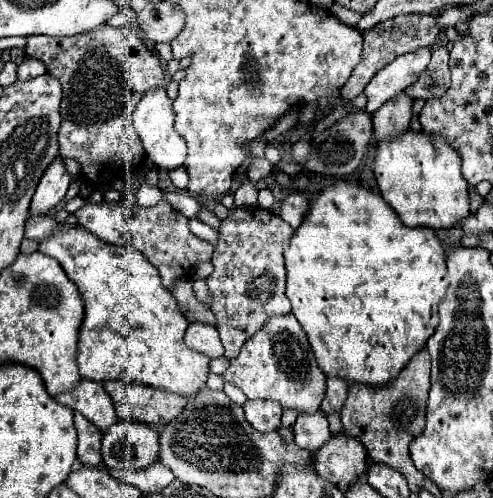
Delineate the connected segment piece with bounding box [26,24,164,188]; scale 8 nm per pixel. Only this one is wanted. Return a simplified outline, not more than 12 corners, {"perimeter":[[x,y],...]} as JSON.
{"perimeter":[[136,32],[28,36],[62,84],[60,156],[106,188],[144,164],[132,126],[164,68]]}

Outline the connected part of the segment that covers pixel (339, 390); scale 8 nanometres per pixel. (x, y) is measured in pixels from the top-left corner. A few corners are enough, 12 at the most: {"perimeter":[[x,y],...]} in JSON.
{"perimeter":[[328,378],[320,410],[328,416],[344,406],[348,382]]}

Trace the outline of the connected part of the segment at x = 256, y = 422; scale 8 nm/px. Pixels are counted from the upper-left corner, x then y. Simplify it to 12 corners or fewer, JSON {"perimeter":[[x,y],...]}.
{"perimeter":[[248,400],[246,420],[258,432],[280,428],[282,408],[272,400]]}

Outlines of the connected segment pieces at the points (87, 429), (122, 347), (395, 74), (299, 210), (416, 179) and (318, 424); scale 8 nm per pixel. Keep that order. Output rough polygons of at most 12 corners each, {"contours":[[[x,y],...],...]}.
{"contours":[[[74,414],[78,430],[78,462],[102,464],[102,432]],[[58,224],[76,282],[78,368],[194,396],[210,358],[134,246]],[[432,48],[384,66],[364,90],[366,110],[398,96],[426,70]],[[302,192],[282,200],[280,218],[298,228],[308,212],[308,198]],[[412,130],[380,142],[382,198],[410,228],[470,214],[458,152]],[[322,412],[298,416],[294,442],[312,454],[332,436]]]}

